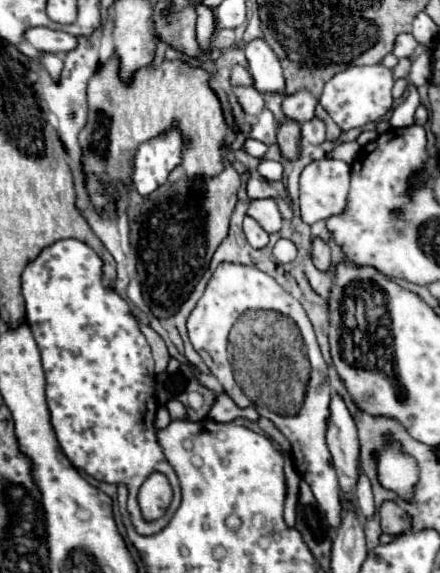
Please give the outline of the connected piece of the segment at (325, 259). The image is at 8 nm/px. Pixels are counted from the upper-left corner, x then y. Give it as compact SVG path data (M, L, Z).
M315 237L311 241L311 259L313 259L313 265L321 271L327 271L331 267L331 251L321 237Z

